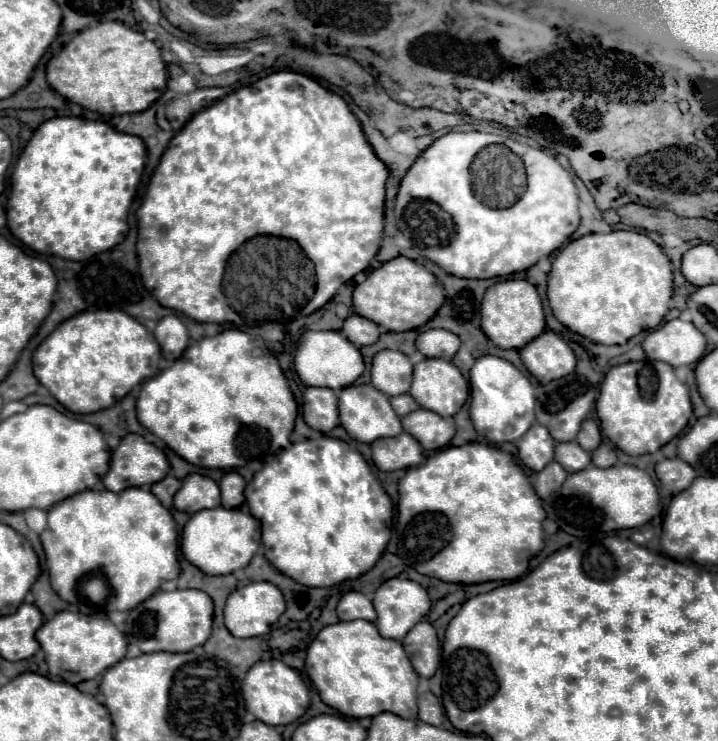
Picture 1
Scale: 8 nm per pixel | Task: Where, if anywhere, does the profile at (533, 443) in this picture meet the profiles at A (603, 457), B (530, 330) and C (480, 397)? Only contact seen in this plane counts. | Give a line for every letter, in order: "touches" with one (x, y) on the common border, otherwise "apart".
A: apart
B: apart
C: touches (525, 432)

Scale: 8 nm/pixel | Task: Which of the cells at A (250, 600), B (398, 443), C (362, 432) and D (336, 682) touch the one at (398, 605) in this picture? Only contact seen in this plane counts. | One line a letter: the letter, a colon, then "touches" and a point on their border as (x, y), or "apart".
A: apart
B: apart
C: apart
D: touches (383, 636)

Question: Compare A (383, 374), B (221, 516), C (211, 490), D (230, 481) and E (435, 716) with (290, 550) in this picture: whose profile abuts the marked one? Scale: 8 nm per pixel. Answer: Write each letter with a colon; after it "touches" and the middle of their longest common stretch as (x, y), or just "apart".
A: apart
B: touches (259, 523)
C: apart
D: touches (244, 494)
E: apart

